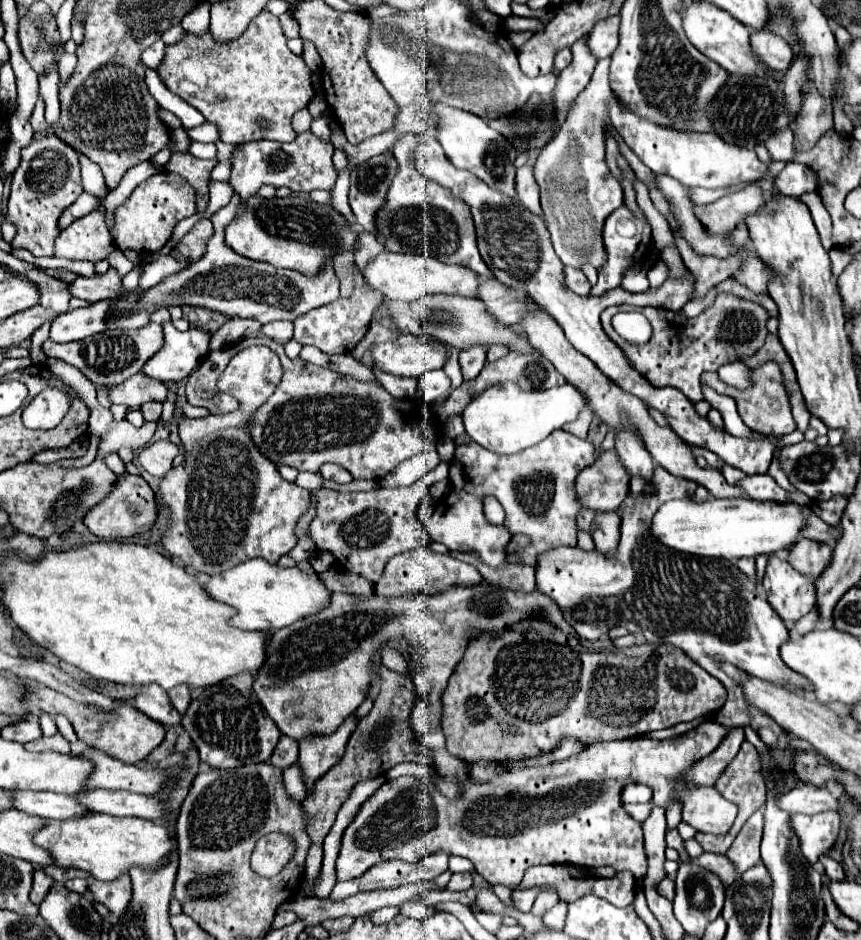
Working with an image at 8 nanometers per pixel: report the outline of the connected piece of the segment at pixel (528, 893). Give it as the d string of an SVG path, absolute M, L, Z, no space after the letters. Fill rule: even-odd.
M543 885L543 887L533 887L523 891L513 890L512 897L516 908L523 913L529 913L534 900L541 891L555 891L555 887L553 885Z

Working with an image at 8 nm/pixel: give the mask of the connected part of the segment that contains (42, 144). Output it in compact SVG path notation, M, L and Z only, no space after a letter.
M47 137L43 141L31 143L21 151L21 163L17 171L13 173L13 183L9 196L7 217L15 223L17 235L11 243L11 247L21 247L33 253L33 257L53 257L53 241L59 235L57 231L57 219L59 215L81 195L83 192L81 175L79 175L79 153L69 147L67 143L61 143L57 137Z

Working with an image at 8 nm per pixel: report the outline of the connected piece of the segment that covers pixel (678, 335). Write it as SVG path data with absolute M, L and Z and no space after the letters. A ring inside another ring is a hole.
M731 293L717 295L713 305L693 319L681 315L681 311L665 311L657 307L631 307L631 305L613 305L601 313L603 331L623 349L629 365L635 371L645 375L645 379L653 387L667 387L667 385L677 387L693 403L703 399L701 373L717 371L725 363L741 361L753 355L763 345L767 337L767 327L765 327L767 319L769 315L765 313L765 309L753 305L751 301L739 299ZM619 311L645 313L645 317L653 327L653 335L645 345L631 345L613 331L611 317Z

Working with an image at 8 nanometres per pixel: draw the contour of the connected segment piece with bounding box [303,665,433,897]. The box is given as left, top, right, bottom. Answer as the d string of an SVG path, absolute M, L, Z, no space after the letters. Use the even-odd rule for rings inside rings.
M379 665L377 671L381 677L381 691L373 703L373 709L369 711L367 717L363 717L359 721L357 729L349 737L349 743L347 743L347 749L345 749L345 755L341 757L341 761L337 765L333 765L321 779L317 779L317 783L313 785L313 793L307 793L307 797L303 799L305 811L311 815L311 823L309 823L311 849L309 849L307 863L305 863L305 889L303 889L307 897L313 897L313 887L317 883L317 877L321 875L323 841L325 841L329 829L333 827L335 815L337 815L339 807L343 805L343 801L349 797L351 789L363 779L381 775L383 759L385 759L385 771L389 771L393 765L403 763L403 761L433 765L431 751L425 745L421 745L419 739L415 739L411 735L409 713L411 713L411 705L415 701L415 687L411 685L411 679L407 675L387 669L385 665ZM383 743L385 743L385 751L383 751Z

